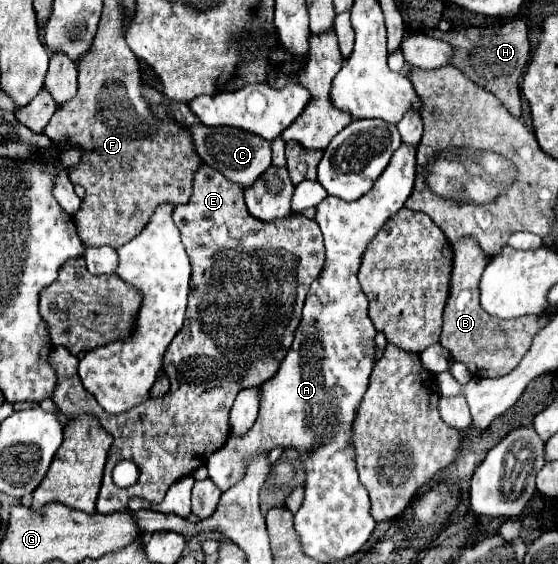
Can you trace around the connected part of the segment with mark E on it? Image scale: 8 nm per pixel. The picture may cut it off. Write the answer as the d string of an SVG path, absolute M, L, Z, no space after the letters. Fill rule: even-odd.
M201 165L201 169L197 171L195 175L195 181L193 181L193 195L191 195L191 201L187 205L179 205L175 211L173 211L173 221L175 225L179 227L181 231L181 241L185 245L185 251L189 255L189 261L191 261L191 267L193 267L193 273L191 273L191 291L189 291L189 307L187 307L187 317L185 317L185 325L183 329L175 335L175 339L171 341L171 345L167 347L165 351L165 357L163 357L163 371L165 375L169 377L171 381L171 389L159 397L159 399L147 399L145 403L141 403L141 407L133 407L129 409L127 413L121 413L121 415L109 415L107 411L103 411L103 407L93 399L93 395L89 395L89 391L85 391L79 375L77 375L77 365L79 365L79 359L73 357L65 347L53 347L51 355L49 355L49 363L51 367L55 369L57 373L57 385L55 385L55 391L53 391L53 403L57 407L61 407L63 415L67 417L79 417L79 415L93 415L97 417L97 421L101 423L101 427L111 433L113 437L113 445L109 449L109 457L107 457L107 465L105 465L105 477L103 477L103 485L101 485L101 493L99 493L99 499L97 499L97 511L99 513L113 513L113 511L125 511L127 509L127 503L129 499L135 499L135 497L141 497L153 505L161 503L167 489L179 481L181 477L185 475L191 475L193 471L197 471L199 467L203 467L209 459L209 455L213 455L215 451L219 451L223 445L225 445L225 439L229 439L229 411L233 407L233 401L237 397L237 393L241 389L247 389L247 387L259 387L263 385L267 379L271 379L275 373L277 373L277 367L279 363L283 361L283 357L287 355L291 343L293 343L293 337L295 337L295 331L297 331L297 325L299 325L299 319L301 319L301 309L303 309L303 303L305 303L305 295L311 287L311 283L317 279L317 275L321 273L323 269L323 263L325 263L325 247L323 247L323 237L321 237L321 231L317 227L317 223L313 219L307 219L305 215L289 215L285 219L277 219L273 223L265 223L261 219L255 219L249 215L247 207L245 207L245 199L243 199L243 189L237 187L235 183L231 183L229 179L225 179L219 171L215 171L213 167L209 165ZM223 249L237 249L237 253L219 253ZM119 461L133 461L139 465L141 469L141 477L139 481L129 487L129 489L121 489L117 487L113 481L111 481L111 471L113 467L119 463Z

